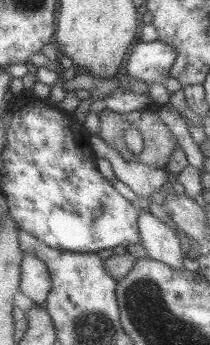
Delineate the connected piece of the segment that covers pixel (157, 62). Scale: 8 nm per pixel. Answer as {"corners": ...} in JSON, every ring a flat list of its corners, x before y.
{"corners":[[140,39,132,44,133,50,127,56,125,73,131,78,150,84,163,81,175,61,177,50,159,40,145,42]]}

